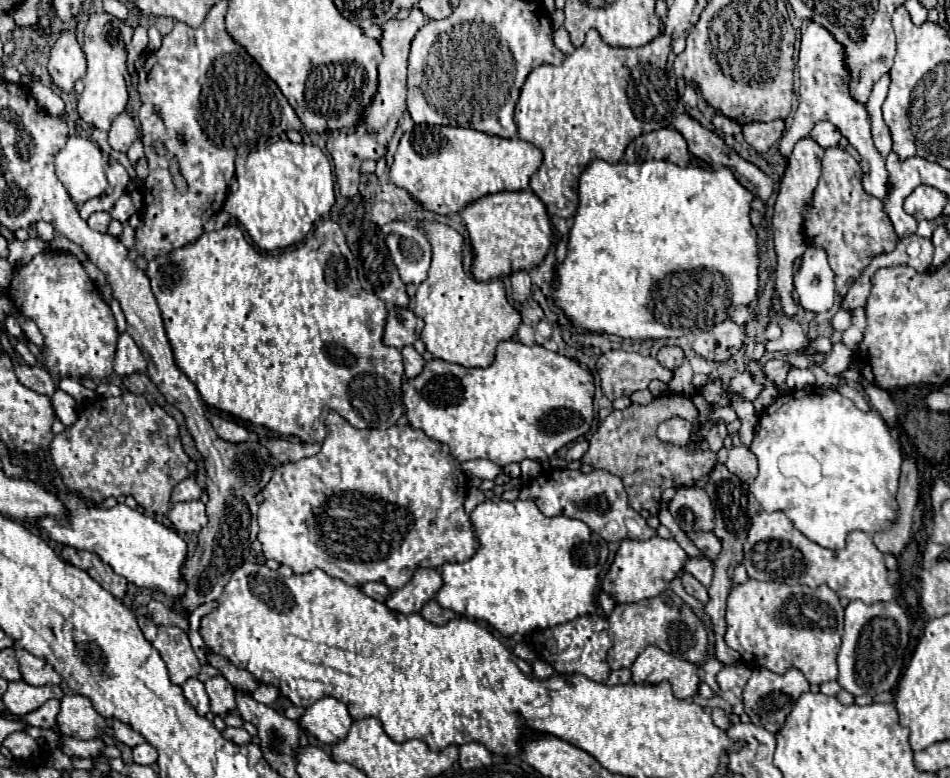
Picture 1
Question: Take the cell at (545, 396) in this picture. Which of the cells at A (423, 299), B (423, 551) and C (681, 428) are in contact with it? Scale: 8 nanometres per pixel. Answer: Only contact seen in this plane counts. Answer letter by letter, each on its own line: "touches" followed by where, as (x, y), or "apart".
A: touches (475, 367)
B: touches (436, 441)
C: apart

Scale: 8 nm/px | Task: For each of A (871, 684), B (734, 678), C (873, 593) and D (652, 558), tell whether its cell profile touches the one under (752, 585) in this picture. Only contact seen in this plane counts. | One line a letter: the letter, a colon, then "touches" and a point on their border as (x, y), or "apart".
A: touches (840, 645)
B: touches (746, 665)
C: touches (797, 583)
D: apart

